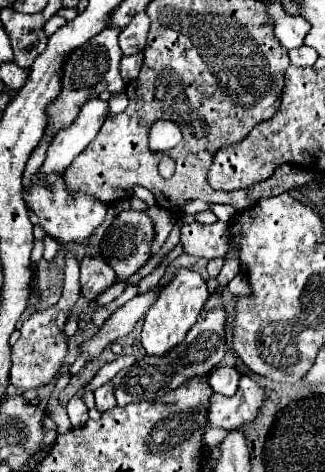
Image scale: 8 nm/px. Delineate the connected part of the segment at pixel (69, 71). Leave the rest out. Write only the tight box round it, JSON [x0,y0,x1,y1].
[46,26,124,136]

